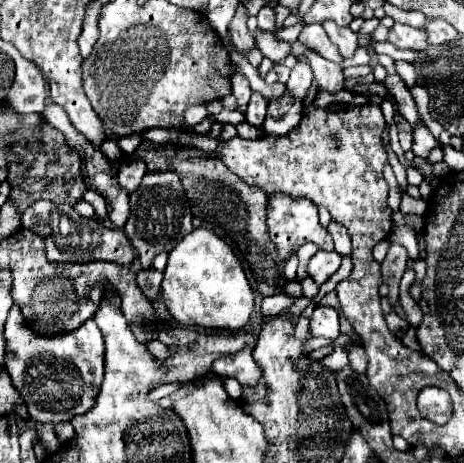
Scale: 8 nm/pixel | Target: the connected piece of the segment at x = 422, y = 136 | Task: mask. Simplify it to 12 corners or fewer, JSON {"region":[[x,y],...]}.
{"region":[[425,126],[415,128],[413,152],[427,158],[437,140]]}

